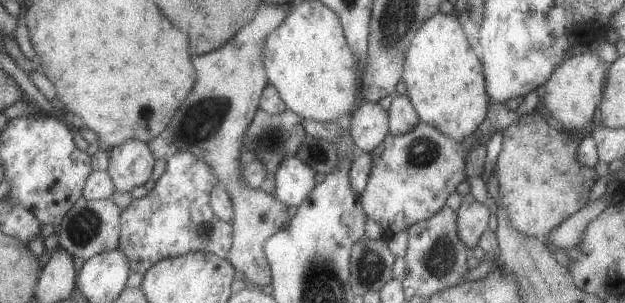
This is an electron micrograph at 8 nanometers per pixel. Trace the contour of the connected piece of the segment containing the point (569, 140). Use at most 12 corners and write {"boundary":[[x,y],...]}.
{"boundary":[[535,111],[503,130],[494,172],[513,229],[542,239],[589,203],[580,132]]}

